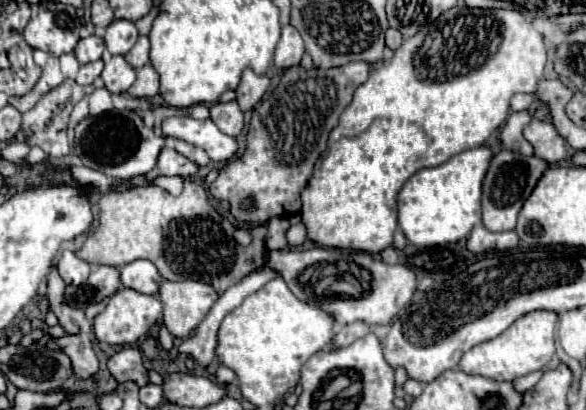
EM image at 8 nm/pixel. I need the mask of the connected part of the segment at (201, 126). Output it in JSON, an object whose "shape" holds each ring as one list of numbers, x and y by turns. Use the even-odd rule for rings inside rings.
{"shape":[[173,116,165,118,163,124,163,136,185,140,193,146,199,146,207,152,207,156,213,162,227,162,237,152,237,140,223,134,213,120,195,120,191,116]]}

